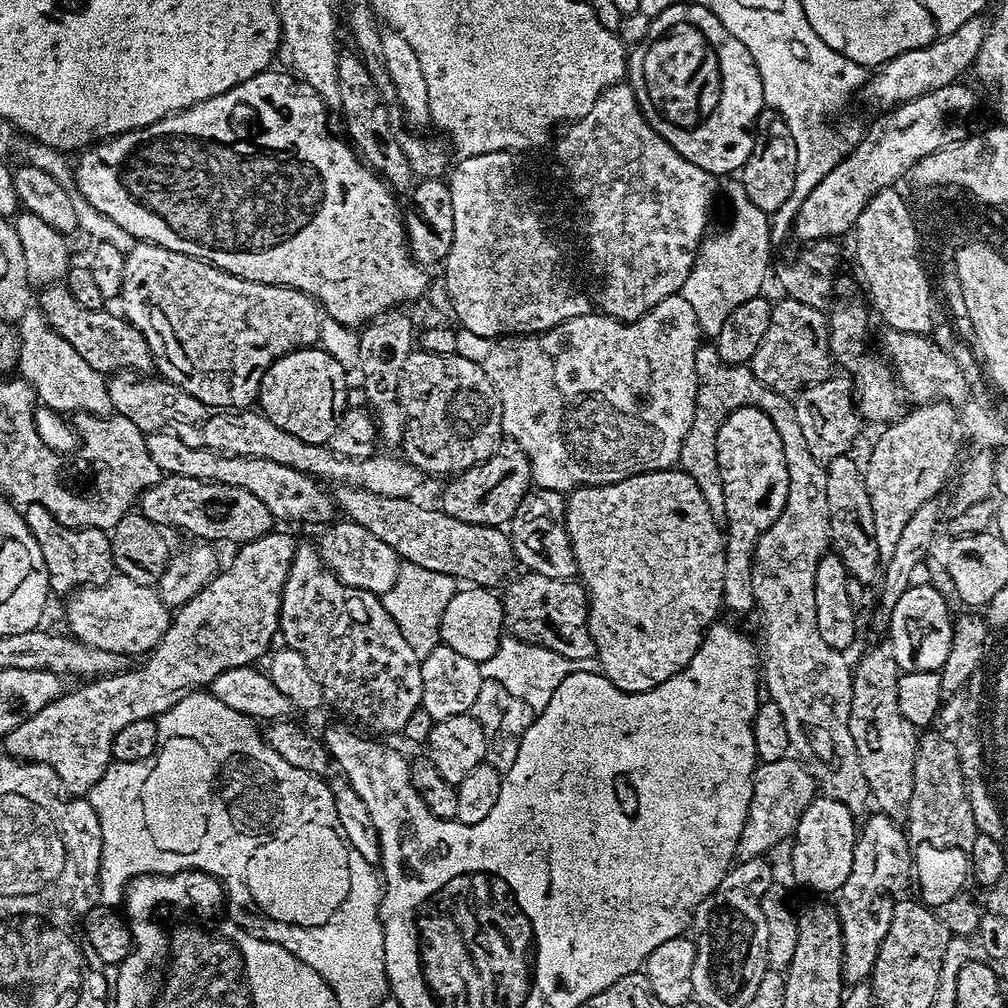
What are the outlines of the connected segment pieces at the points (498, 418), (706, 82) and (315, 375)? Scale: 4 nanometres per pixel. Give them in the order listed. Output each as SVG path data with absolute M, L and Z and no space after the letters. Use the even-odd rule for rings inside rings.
M421 350L412 351L404 363L404 372L400 375L400 391L398 393L398 404L404 407L404 452L403 459L409 460L414 467L420 469L421 473L428 472L448 472L447 474L459 474L465 472L467 468L473 468L476 464L486 462L493 456L502 443L504 427L502 426L502 402L500 395L496 393L496 387L490 382L490 378L484 373L483 367L475 364L467 358L457 354L447 356L446 354L436 354Z
M695 2L670 5L661 14L660 20L664 24L669 24L669 28L665 30L661 40L656 40L649 46L648 53L644 56L644 92L648 95L649 102L652 103L652 109L649 107L646 112L650 126L665 142L674 146L674 150L678 150L678 154L682 154L682 158L694 162L694 166L702 166L702 170L706 170L710 175L723 178L723 176L730 175L731 172L732 175L739 173L752 153L754 132L748 127L759 118L760 111L765 111L766 108L762 78L758 74L758 66L754 66L754 58L750 58L750 50L746 50L746 46L742 46L742 42L738 42L738 38L734 38L734 34L730 34L730 30L726 30L726 26L722 26L722 22L718 22L718 18L713 12L706 10L706 6L698 6Z
M297 350L282 360L272 363L270 374L262 381L264 387L264 416L282 430L308 443L329 443L338 419L338 402L344 398L344 386L340 383L346 369L331 359L323 350Z

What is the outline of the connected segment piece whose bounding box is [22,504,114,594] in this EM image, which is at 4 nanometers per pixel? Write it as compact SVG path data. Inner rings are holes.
M37 504L27 505L22 515L38 542L38 550L42 550L42 558L48 571L48 587L53 593L72 594L89 586L107 584L112 579L114 575L112 541L105 529L67 528Z

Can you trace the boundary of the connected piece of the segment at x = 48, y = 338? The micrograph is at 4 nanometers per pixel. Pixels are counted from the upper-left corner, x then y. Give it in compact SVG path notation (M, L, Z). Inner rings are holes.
M30 306L18 322L20 354L17 364L19 375L31 384L39 403L61 414L68 412L88 412L93 416L109 417L114 406L108 390L108 382L103 373L94 372L85 359L47 324L39 307Z

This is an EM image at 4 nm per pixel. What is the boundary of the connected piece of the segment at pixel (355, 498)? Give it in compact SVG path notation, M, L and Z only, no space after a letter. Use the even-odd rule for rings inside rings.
M339 485L334 492L334 500L337 507L345 511L345 517L354 524L362 526L370 531L376 538L385 542L394 549L397 556L405 563L425 567L426 570L434 570L435 573L446 574L460 582L465 582L475 587L496 588L513 573L516 559L512 546L512 539L501 528L478 526L460 522L456 518L441 511L439 508L423 508L414 503L413 499L401 496L379 496L364 488L356 488L348 485Z

